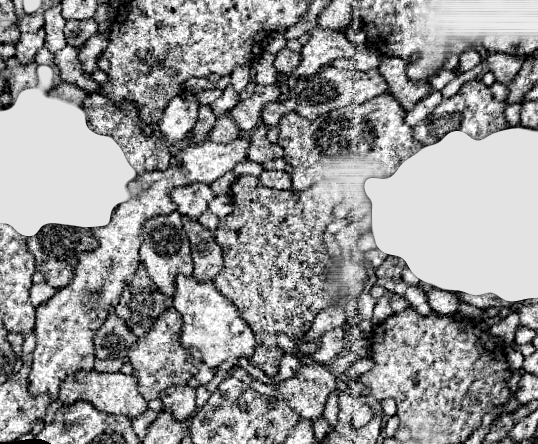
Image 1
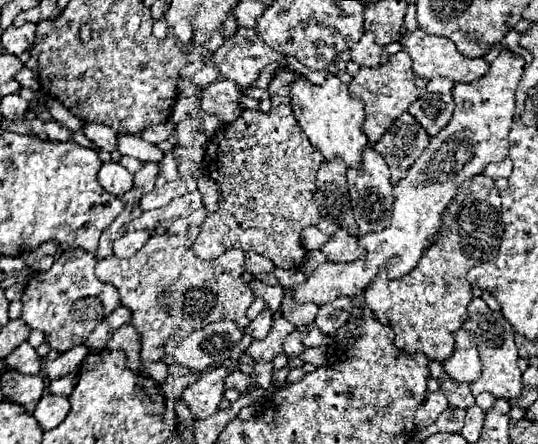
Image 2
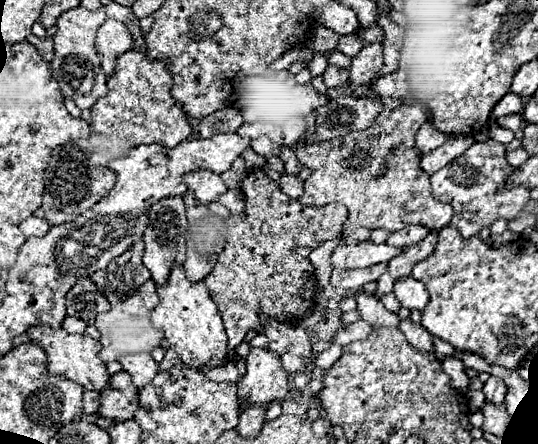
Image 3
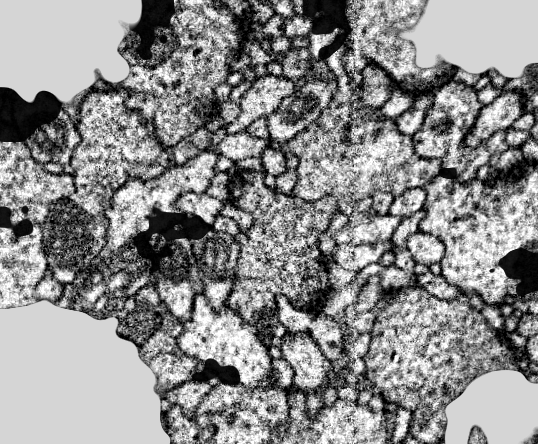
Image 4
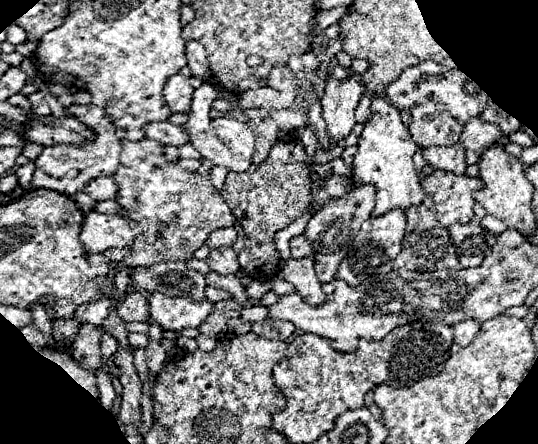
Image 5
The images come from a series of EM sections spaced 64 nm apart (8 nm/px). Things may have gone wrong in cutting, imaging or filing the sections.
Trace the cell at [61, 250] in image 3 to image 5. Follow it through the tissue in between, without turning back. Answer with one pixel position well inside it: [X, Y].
[508, 274]

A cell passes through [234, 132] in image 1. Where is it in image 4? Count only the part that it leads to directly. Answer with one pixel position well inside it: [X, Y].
[238, 147]

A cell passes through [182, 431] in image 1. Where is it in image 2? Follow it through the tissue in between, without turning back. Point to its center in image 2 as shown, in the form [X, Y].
[382, 18]

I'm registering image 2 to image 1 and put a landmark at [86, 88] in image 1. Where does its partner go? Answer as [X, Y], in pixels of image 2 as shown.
[443, 368]

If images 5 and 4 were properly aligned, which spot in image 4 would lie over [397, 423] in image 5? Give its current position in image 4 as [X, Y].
[35, 177]

